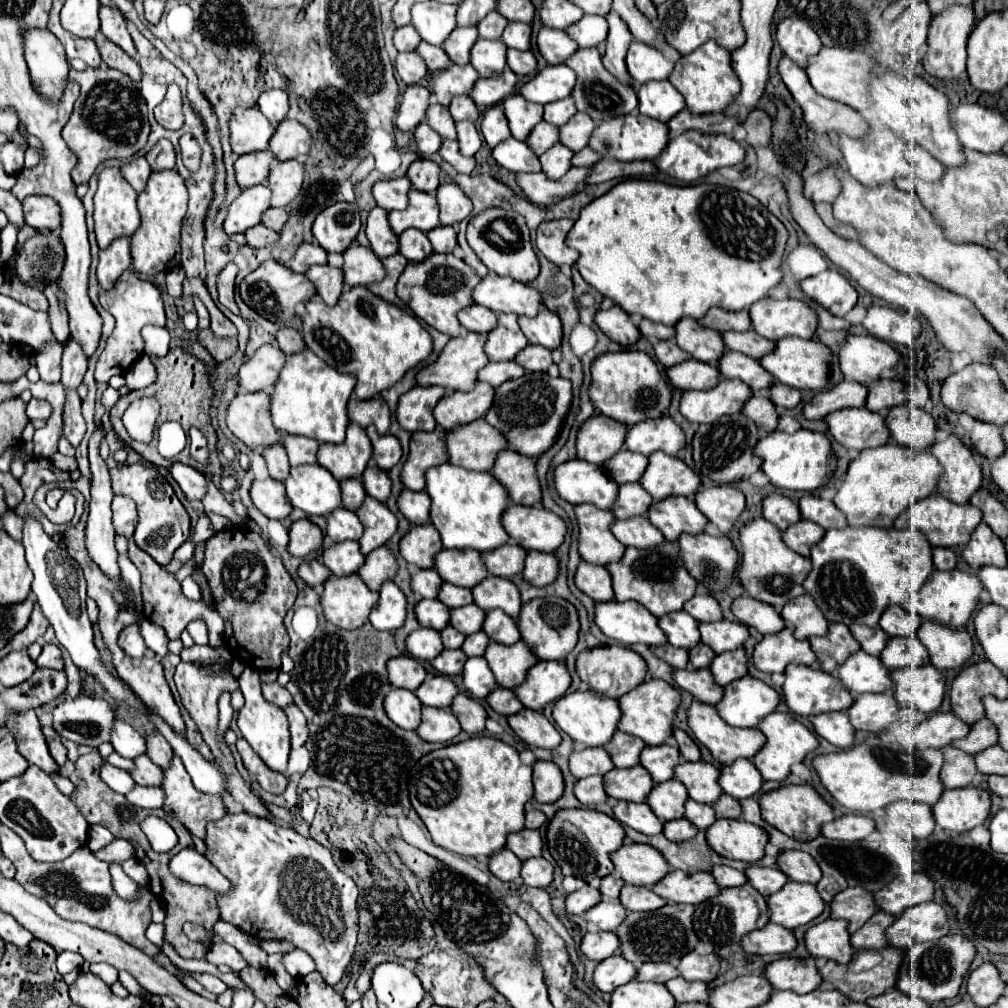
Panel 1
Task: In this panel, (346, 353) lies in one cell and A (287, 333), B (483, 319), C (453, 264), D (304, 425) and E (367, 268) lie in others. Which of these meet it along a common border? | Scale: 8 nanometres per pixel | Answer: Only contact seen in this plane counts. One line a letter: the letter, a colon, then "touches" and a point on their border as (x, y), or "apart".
A: touches (303, 337)
B: apart
C: touches (413, 313)
D: touches (334, 368)
E: touches (356, 286)

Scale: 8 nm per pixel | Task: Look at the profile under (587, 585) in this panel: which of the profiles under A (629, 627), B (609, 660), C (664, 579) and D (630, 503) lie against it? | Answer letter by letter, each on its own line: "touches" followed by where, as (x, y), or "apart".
A: touches (605, 601)
B: apart
C: touches (611, 580)
D: apart

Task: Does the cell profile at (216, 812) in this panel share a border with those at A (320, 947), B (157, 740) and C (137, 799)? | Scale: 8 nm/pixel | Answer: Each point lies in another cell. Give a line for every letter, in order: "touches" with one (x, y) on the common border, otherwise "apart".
A: touches (212, 820)
B: touches (170, 764)
C: touches (164, 796)

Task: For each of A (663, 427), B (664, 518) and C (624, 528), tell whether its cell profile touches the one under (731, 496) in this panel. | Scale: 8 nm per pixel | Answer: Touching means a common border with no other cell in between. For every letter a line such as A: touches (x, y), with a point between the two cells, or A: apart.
A: apart
B: touches (702, 512)
C: apart

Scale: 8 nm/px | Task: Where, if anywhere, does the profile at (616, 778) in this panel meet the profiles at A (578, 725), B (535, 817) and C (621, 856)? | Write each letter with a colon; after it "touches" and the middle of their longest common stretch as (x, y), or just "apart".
A: apart
B: apart
C: apart

